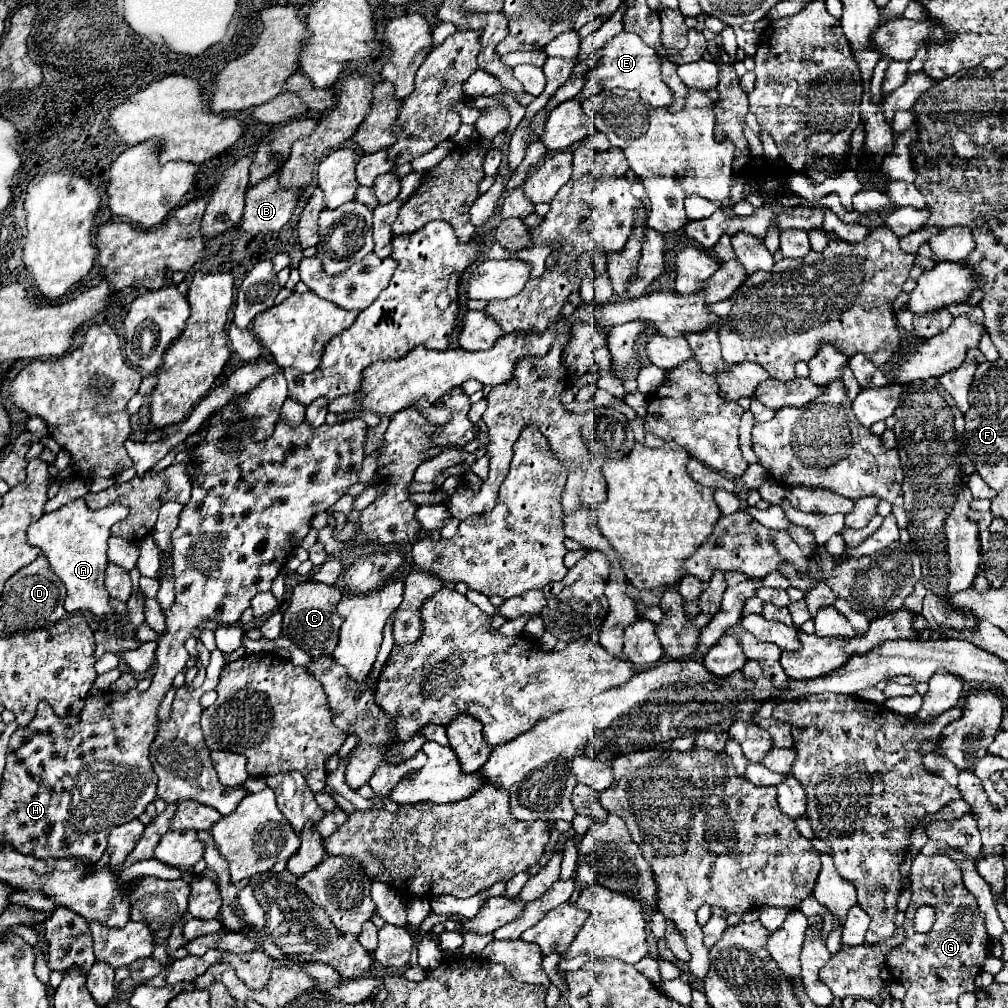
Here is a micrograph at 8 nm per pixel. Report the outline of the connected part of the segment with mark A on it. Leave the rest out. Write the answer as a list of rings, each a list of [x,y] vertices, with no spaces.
[[[78,498],[60,506],[50,514],[44,514],[38,522],[34,522],[28,528],[28,542],[42,550],[42,554],[50,560],[50,568],[60,576],[60,580],[68,590],[64,608],[70,614],[80,610],[88,610],[96,616],[114,612],[110,606],[110,594],[106,594],[104,588],[104,576],[108,568],[106,550],[108,550],[110,528],[116,522],[124,520],[128,512],[130,508],[122,504],[106,506],[102,510],[90,510],[84,498]]]

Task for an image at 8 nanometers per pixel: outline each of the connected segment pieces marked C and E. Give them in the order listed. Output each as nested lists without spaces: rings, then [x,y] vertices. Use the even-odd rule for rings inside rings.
[[[312,580],[300,582],[290,596],[290,606],[284,612],[282,636],[290,638],[298,648],[302,648],[308,656],[320,658],[334,652],[338,646],[338,632],[342,626],[342,616],[336,612],[336,604],[342,598],[342,590],[338,586],[326,586]]]
[[[620,32],[610,40],[610,46],[606,46],[604,56],[600,56],[598,68],[594,68],[588,78],[586,86],[600,86],[600,88],[626,88],[636,90],[644,100],[648,100],[656,108],[668,108],[674,104],[672,90],[664,84],[660,76],[660,56],[654,48],[646,46],[640,36],[632,32]]]

